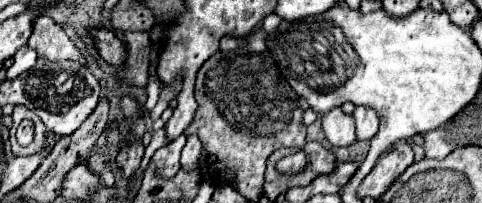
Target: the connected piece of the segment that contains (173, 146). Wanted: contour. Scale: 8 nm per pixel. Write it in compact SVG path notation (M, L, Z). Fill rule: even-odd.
M182 134L176 140L172 140L170 144L162 146L160 150L154 152L152 164L156 166L156 172L162 178L172 178L180 170L180 152L182 152L184 144L186 144L186 136Z

